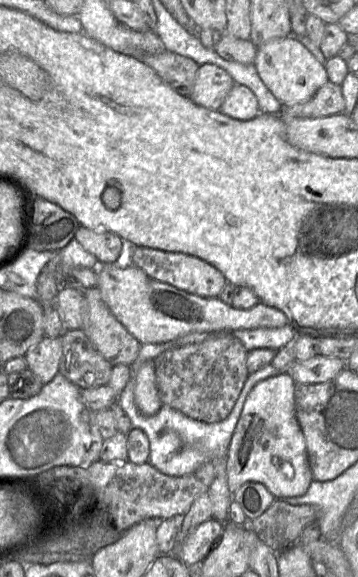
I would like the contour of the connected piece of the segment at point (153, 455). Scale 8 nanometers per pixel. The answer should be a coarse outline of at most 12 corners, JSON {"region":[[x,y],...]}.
{"region":[[250,374],[217,423],[166,405],[142,414],[129,378],[118,403],[150,442],[149,463],[183,476],[226,455],[250,391],[277,374]]}

